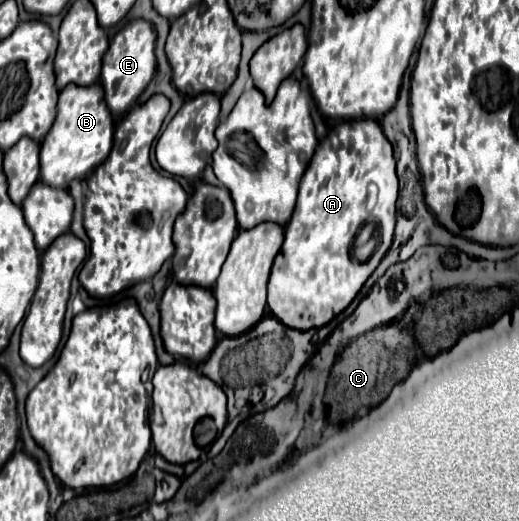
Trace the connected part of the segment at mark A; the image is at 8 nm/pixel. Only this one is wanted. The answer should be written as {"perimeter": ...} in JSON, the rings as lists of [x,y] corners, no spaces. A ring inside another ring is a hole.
{"perimeter":[[[355,119],[331,129],[319,143],[301,179],[297,205],[285,227],[283,247],[271,267],[267,305],[283,325],[301,331],[321,327],[355,299],[367,277],[391,247],[397,191],[399,183],[393,147],[377,121]],[[369,183],[379,187],[377,205],[371,213],[365,209]],[[369,217],[375,217],[371,221],[381,223],[381,239],[375,253],[365,263],[359,263],[351,257],[351,247],[357,231]]]}

